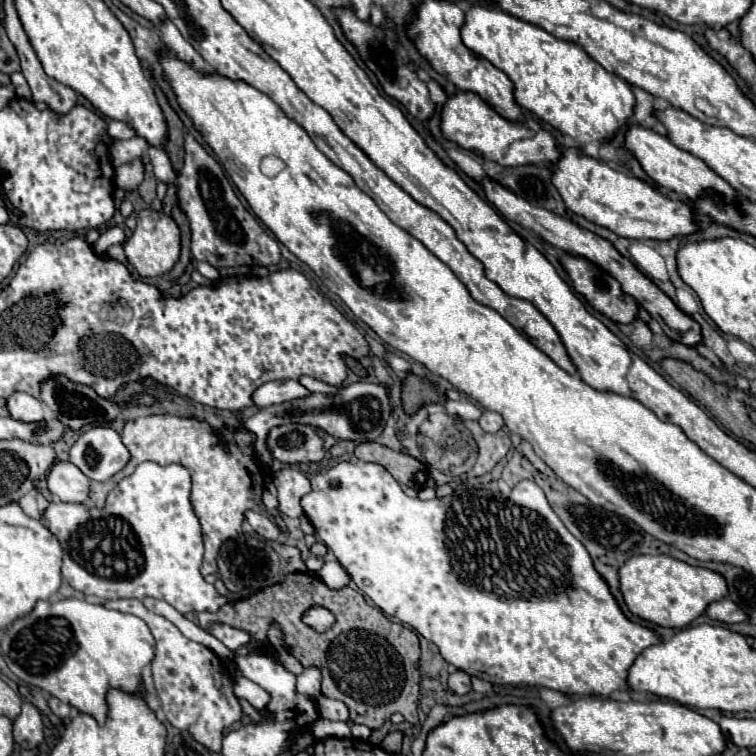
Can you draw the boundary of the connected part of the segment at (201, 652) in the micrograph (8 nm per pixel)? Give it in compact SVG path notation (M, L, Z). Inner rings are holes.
M114 599L114 601L104 601L102 605L110 609L118 609L122 613L132 613L150 627L150 633L156 639L156 657L152 661L154 663L152 675L166 719L174 727L192 733L192 737L198 743L202 743L206 749L220 753L224 731L236 721L248 723L250 719L242 713L242 707L232 693L232 681L224 671L224 667L220 665L216 653L200 643L186 639L176 625L148 611L138 599Z

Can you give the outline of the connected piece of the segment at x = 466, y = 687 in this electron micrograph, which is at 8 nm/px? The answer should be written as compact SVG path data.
M456 671L448 677L448 687L458 693L458 695L466 695L468 691L472 691L472 683L470 683L470 675L466 675L464 671Z

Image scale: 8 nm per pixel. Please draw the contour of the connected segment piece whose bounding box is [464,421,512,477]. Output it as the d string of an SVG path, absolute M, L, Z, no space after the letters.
M464 421L466 429L470 429L472 437L478 443L478 461L472 467L472 471L468 473L468 477L480 477L488 471L492 471L492 467L508 453L510 449L510 437L506 431L498 431L498 433L486 433L482 431L482 427L476 421Z

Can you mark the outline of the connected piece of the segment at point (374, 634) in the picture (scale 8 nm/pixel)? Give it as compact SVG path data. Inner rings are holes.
M290 573L282 583L276 583L274 587L266 587L266 589L250 595L248 599L228 603L214 615L200 613L198 619L200 619L202 627L208 627L212 621L222 621L232 627L246 629L250 635L258 637L260 641L266 639L270 623L278 623L284 633L284 639L286 639L286 649L304 667L316 665L322 669L322 675L324 675L322 693L330 699L340 699L348 705L350 723L362 723L370 729L378 729L386 719L390 719L392 713L402 713L404 719L412 725L418 723L418 699L420 699L420 669L418 669L420 641L418 641L418 635L414 631L410 631L408 627L404 627L402 623L390 621L380 609L368 605L366 599L362 597L362 593L358 593L352 587L342 587L342 589L334 591L334 589L326 587L326 583L316 575ZM314 605L328 609L336 617L336 623L332 625L332 629L318 633L302 621L302 615L306 613L306 609L312 609Z

